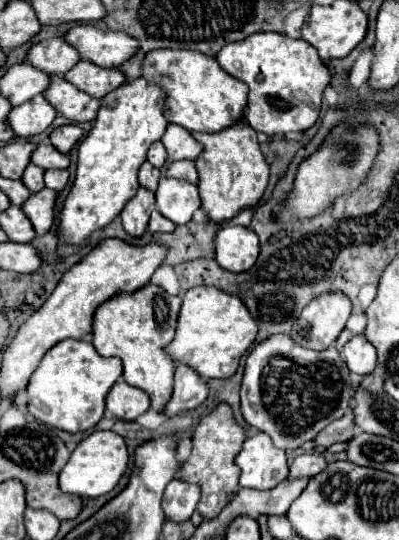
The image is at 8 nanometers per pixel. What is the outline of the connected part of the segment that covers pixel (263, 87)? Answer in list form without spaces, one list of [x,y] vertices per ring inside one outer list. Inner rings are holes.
[[[257,32],[245,40],[225,44],[215,56],[219,66],[249,86],[243,118],[267,136],[303,132],[319,118],[323,90],[331,76],[317,52],[305,40],[293,40],[279,32]]]

